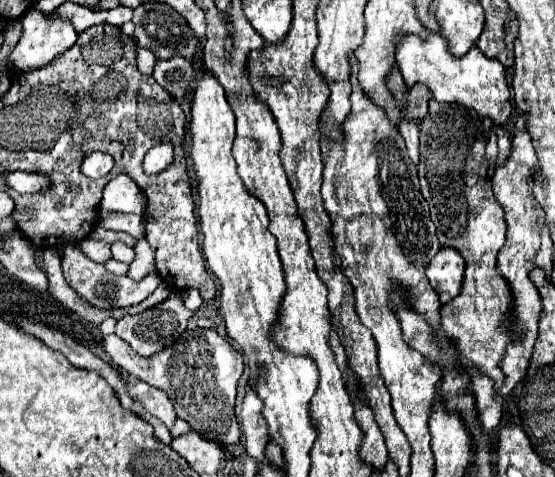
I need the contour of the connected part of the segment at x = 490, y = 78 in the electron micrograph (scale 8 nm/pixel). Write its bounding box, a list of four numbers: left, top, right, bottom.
[394,33,512,125]

